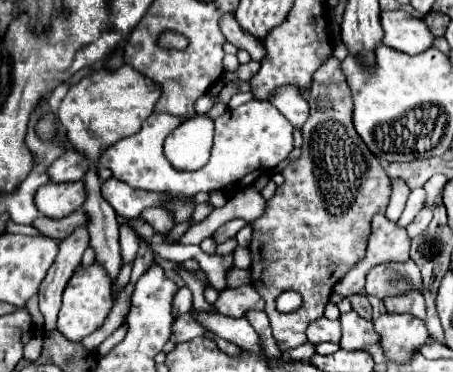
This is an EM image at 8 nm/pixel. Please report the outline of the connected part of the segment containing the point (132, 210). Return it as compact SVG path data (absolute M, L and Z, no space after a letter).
M114 177L102 183L102 197L124 219L140 217L140 213L146 207L154 207L154 205L158 205L158 201L162 201L160 195L156 195L156 193L144 193L140 189L132 189L126 183L122 183L122 181L114 179Z

